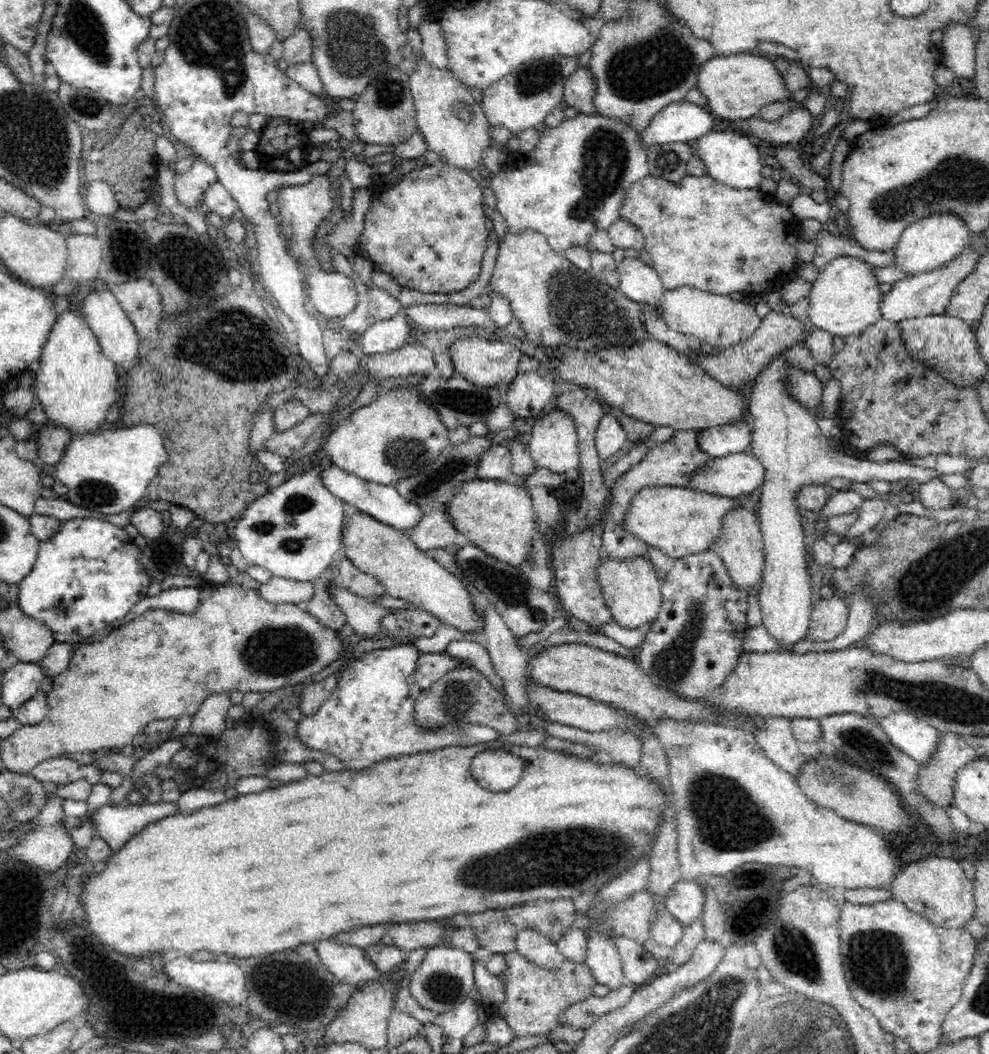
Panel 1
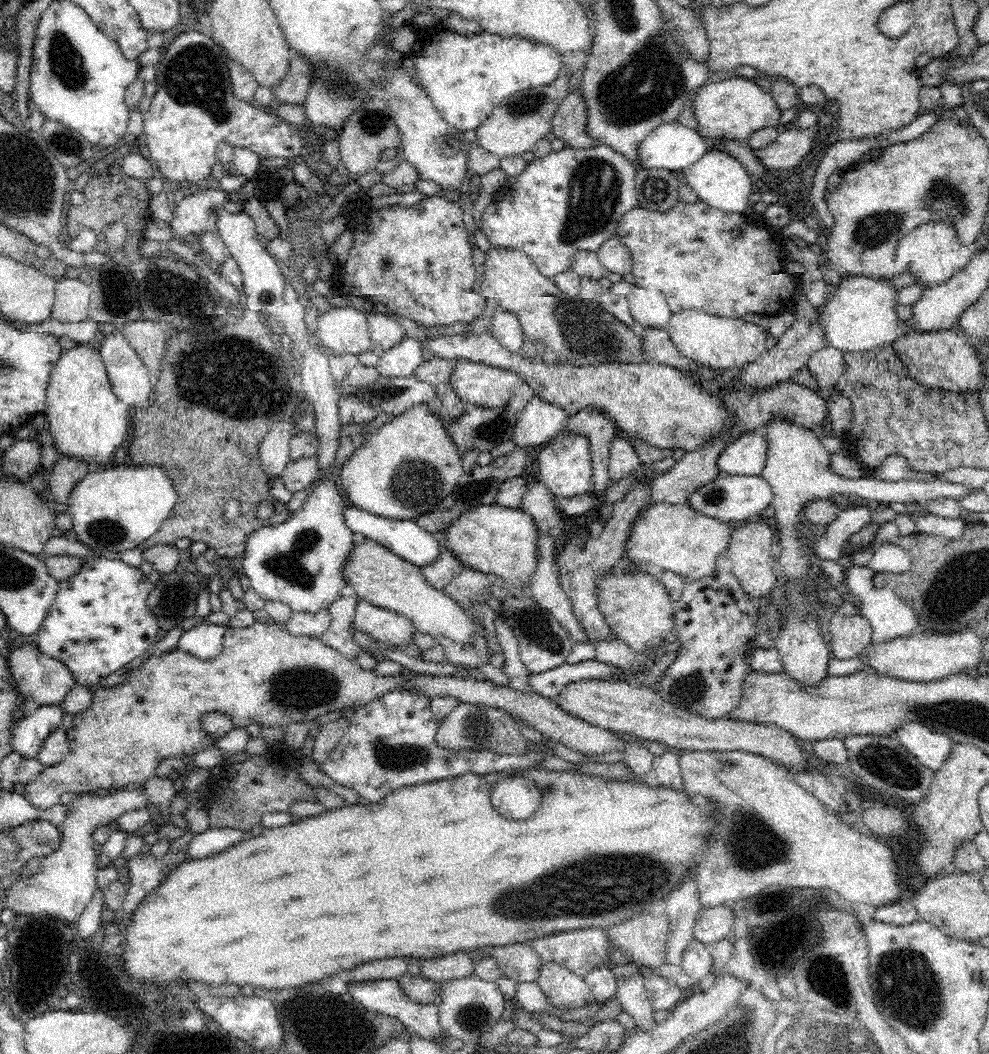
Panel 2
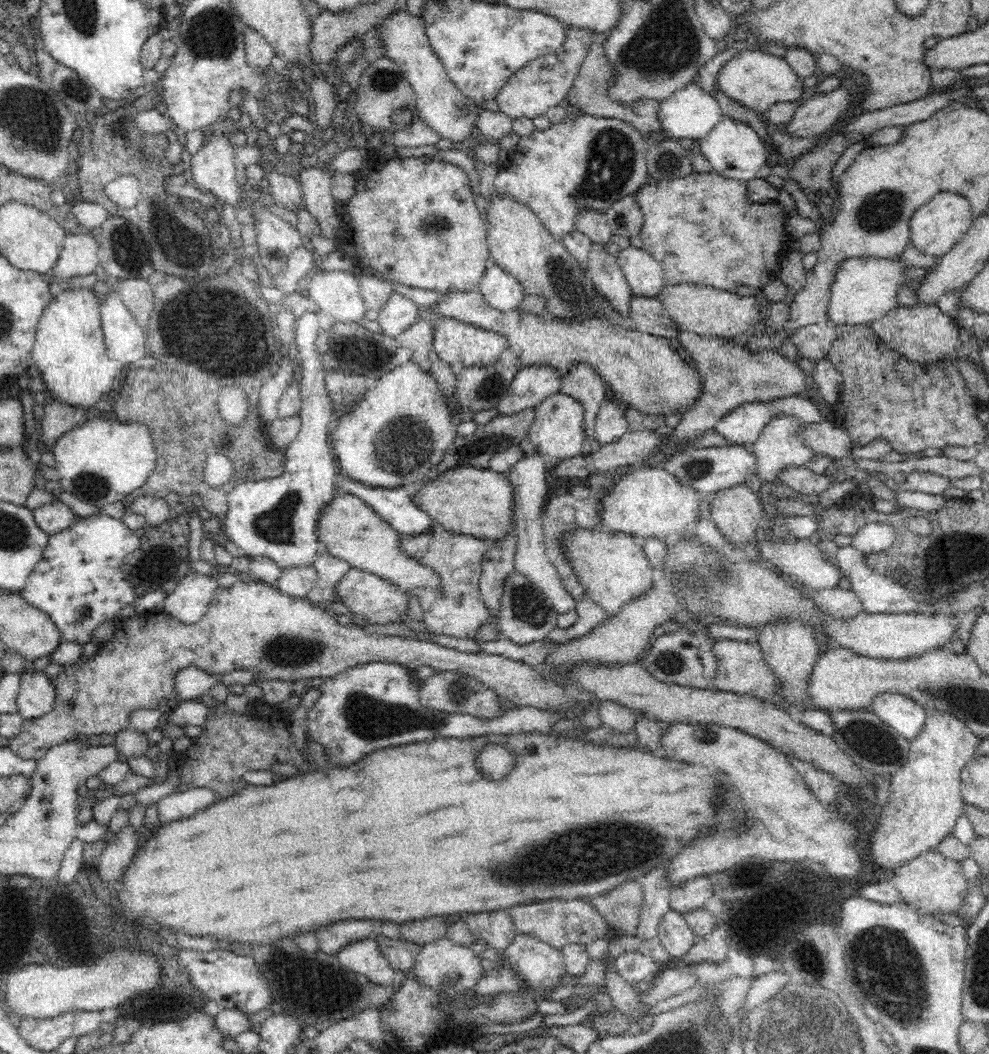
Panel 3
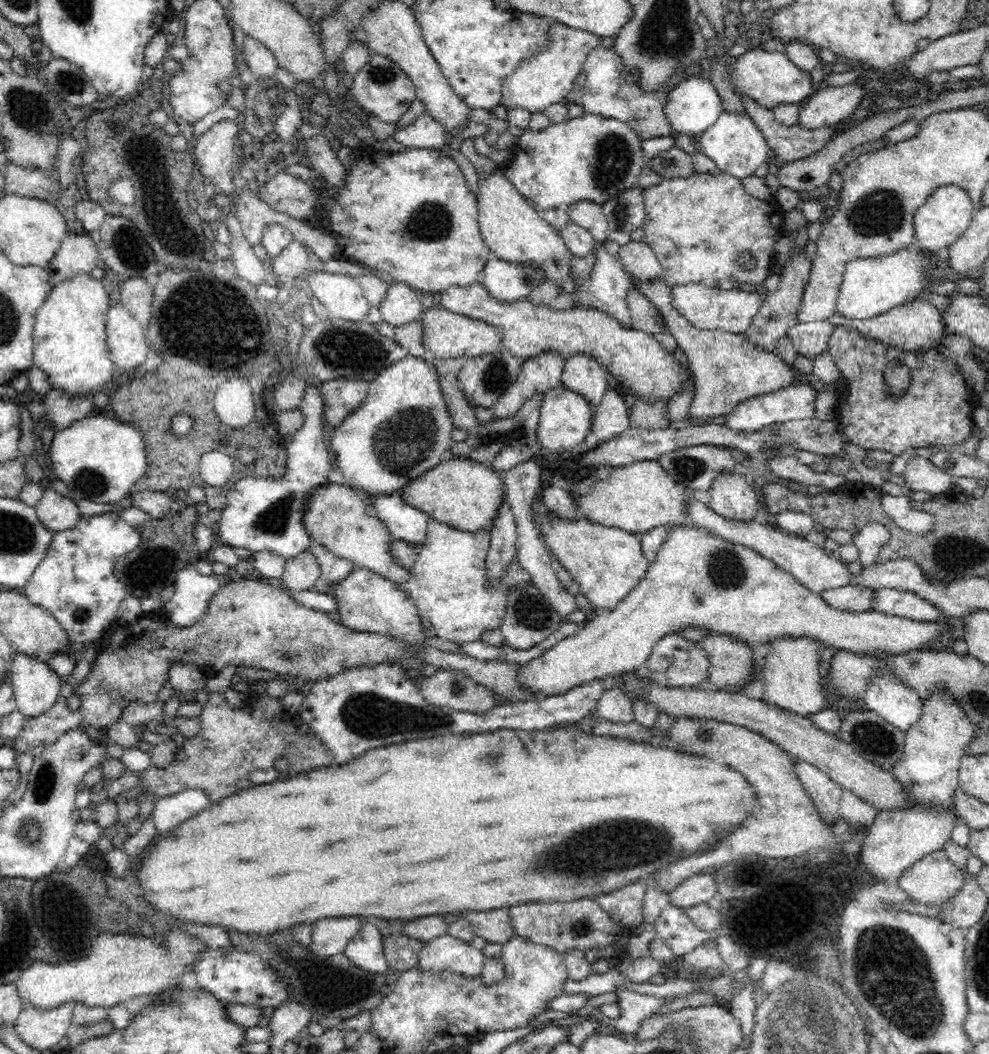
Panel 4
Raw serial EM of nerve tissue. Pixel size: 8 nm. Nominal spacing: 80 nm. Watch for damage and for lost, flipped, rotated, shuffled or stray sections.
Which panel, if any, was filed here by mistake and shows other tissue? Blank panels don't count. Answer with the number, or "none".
none

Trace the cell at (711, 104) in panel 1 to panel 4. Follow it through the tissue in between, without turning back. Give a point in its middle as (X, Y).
(768, 78)

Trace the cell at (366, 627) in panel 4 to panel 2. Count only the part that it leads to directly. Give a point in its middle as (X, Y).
(386, 626)

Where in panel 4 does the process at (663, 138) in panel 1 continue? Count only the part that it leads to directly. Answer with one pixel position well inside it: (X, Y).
(692, 107)

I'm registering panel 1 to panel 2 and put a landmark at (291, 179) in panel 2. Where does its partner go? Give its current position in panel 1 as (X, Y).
(304, 140)

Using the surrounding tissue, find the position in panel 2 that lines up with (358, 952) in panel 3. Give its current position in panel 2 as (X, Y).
(384, 987)

